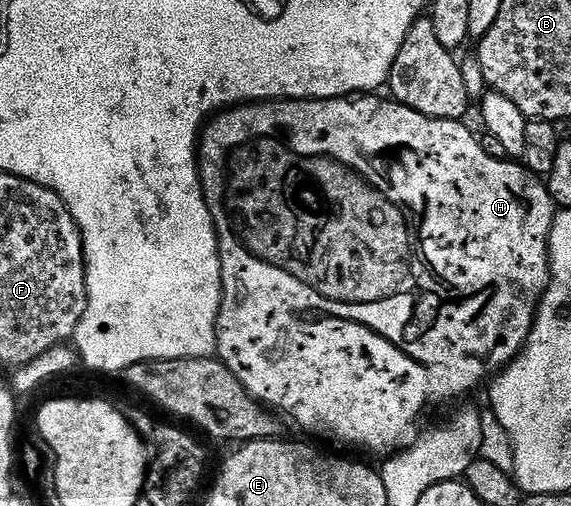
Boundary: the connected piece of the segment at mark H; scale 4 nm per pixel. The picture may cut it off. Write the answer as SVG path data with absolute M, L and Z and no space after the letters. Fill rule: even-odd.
M361 94L356 98L338 98L336 100L270 100L226 108L216 113L204 125L199 139L197 163L201 170L199 191L205 196L205 207L211 210L211 218L217 231L217 245L221 251L221 313L217 323L216 350L216 355L221 363L228 366L231 374L235 374L235 378L239 378L246 394L253 400L282 417L290 416L299 427L305 428L308 426L309 416L334 416L337 419L338 426L341 427L333 432L335 443L346 444L349 448L362 448L365 452L396 454L402 451L410 442L417 439L419 435L417 423L420 422L421 415L424 414L425 407L428 404L449 404L452 400L457 400L460 396L475 391L481 383L484 385L490 377L500 372L525 349L525 343L531 334L533 323L537 317L537 305L540 304L545 288L549 285L549 235L553 225L555 205L549 196L548 187L543 183L542 177L534 176L525 167L524 163L488 157L486 151L483 150L480 139L475 134L473 137L472 130L467 126L468 123L459 120L433 120L429 116L411 110L406 104L397 103L392 98L380 100L379 97L380 95L377 94ZM312 308L317 312L326 312L329 316L338 316L341 320L350 320L353 324L344 324L341 320L321 320L318 324L312 324L309 320L300 320L297 317L297 312L309 312ZM384 339L390 340L399 351L406 352L411 359L418 360L421 364L416 364L413 360L405 360L402 364L392 364L389 361L389 344ZM345 348L349 351L350 358L357 360L357 364L361 368L345 368Z

